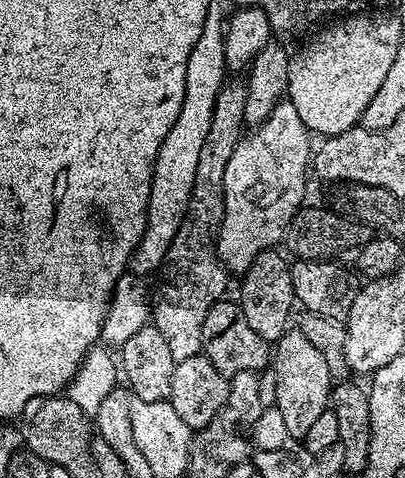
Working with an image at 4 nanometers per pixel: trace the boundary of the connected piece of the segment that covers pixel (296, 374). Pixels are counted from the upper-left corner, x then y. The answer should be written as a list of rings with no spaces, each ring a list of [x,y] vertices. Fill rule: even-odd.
[[[298,328],[288,329],[273,346],[273,373],[277,380],[277,396],[275,406],[285,420],[285,432],[288,439],[302,440],[305,432],[321,416],[321,412],[329,409],[333,379],[329,372],[329,364],[325,364],[321,352]]]

